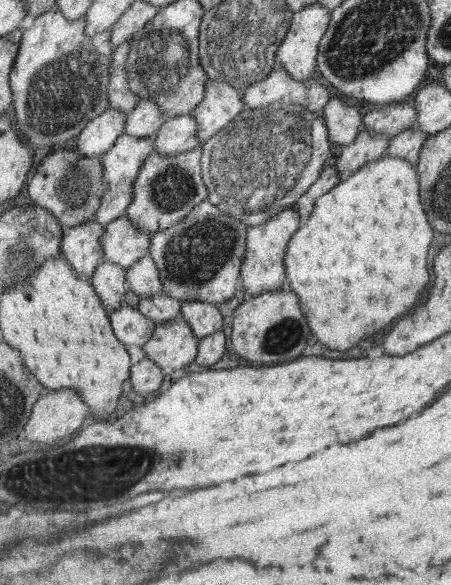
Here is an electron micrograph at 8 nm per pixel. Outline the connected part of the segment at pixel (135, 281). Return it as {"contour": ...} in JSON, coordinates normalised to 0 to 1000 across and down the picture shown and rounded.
{"contour":[[[335,439],[310,443],[282,460],[282,484],[310,509],[361,501],[364,494],[355,460]]]}

